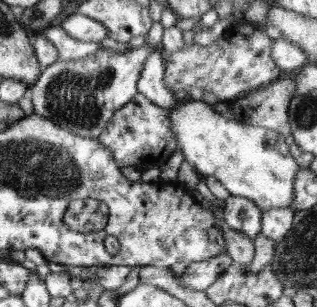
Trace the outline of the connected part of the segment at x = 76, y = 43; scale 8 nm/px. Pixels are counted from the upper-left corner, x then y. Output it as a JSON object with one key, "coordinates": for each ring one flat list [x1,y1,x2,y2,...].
{"coordinates":[[59,25,47,27,42,30,41,34,57,48,58,58,66,61,88,57,103,48,97,42,85,42,71,38,71,35,67,34]]}

